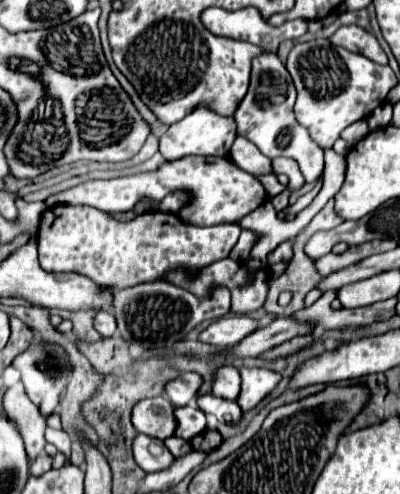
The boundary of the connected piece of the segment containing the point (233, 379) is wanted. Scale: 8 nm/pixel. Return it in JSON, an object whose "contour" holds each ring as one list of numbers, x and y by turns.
{"contour":[[231,365,219,367,215,371,215,375,213,375,211,389,213,389,215,397,235,401,235,397,239,395,239,371,235,367,231,367]]}

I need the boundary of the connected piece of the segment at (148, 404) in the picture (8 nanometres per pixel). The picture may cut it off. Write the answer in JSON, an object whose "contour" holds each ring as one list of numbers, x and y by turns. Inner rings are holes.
{"contour":[[165,397,141,399,133,405,131,419,139,433,151,435,155,439,167,439,175,433,173,405]]}

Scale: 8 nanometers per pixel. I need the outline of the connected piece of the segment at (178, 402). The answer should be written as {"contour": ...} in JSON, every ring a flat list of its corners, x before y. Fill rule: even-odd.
{"contour":[[181,373,165,385,165,395,175,407,187,405,199,391,201,377,197,373]]}

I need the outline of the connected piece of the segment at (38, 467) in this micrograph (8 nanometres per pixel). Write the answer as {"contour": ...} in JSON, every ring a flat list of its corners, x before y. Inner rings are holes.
{"contour":[[39,455,33,463,31,463,31,469,29,469,29,475,35,475,35,477,39,477,39,475,43,475,45,471,49,471,51,469,51,457,49,455]]}

